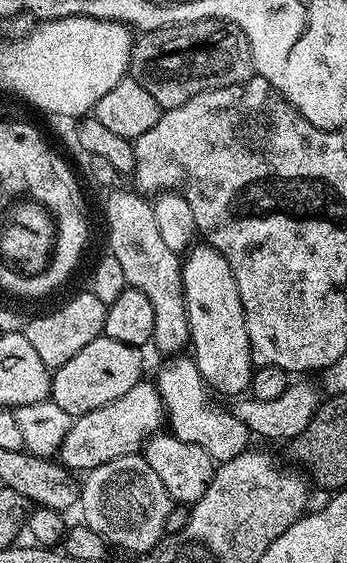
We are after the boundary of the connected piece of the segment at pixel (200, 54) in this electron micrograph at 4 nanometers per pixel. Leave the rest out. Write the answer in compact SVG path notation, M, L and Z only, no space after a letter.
M207 18L141 33L132 47L128 74L158 100L161 111L166 111L186 104L198 92L242 84L254 71L250 44L242 28L220 18Z

